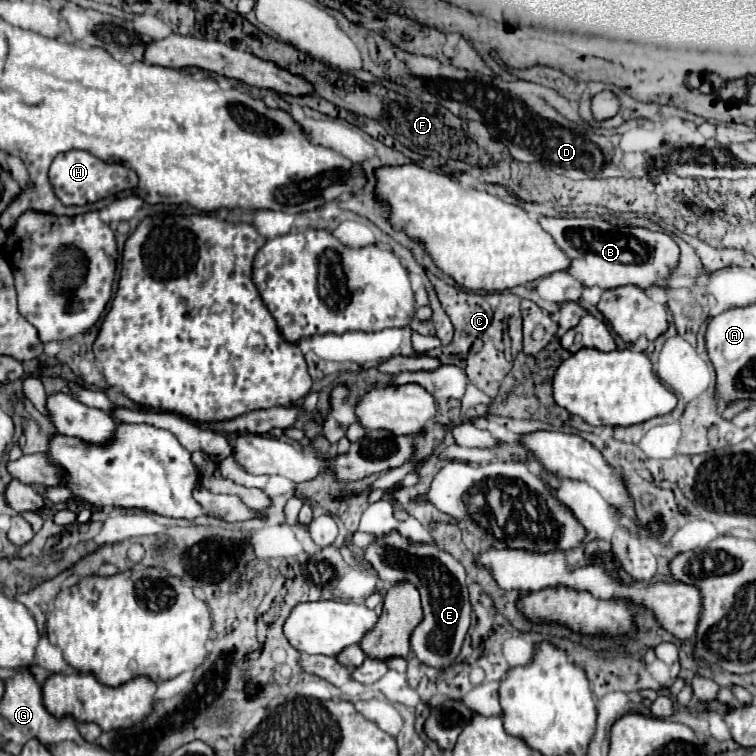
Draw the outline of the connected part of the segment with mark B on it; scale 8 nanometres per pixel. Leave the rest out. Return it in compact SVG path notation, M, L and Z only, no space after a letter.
M540 218L540 226L554 238L556 246L572 260L566 272L582 286L618 288L634 284L638 288L658 286L676 268L680 250L672 236L646 228L618 228L598 218Z

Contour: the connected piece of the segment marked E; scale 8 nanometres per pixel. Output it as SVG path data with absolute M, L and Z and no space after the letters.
M398 532L384 534L380 542L366 548L366 560L376 568L378 576L384 582L400 582L408 578L416 584L424 608L424 620L420 622L420 626L416 626L410 642L416 658L432 668L444 668L452 664L460 652L472 616L464 566L454 556L442 552L436 546L430 546L426 542L410 544Z

